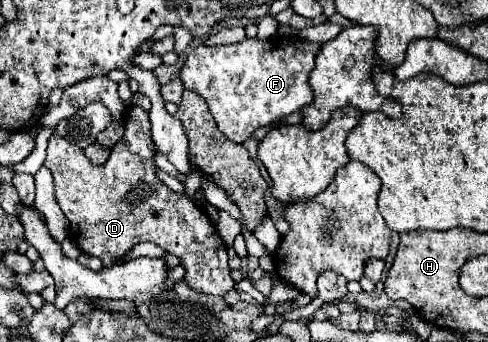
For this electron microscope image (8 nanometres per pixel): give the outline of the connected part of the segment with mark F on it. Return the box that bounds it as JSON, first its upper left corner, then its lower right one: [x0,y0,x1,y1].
[181,35,319,142]

